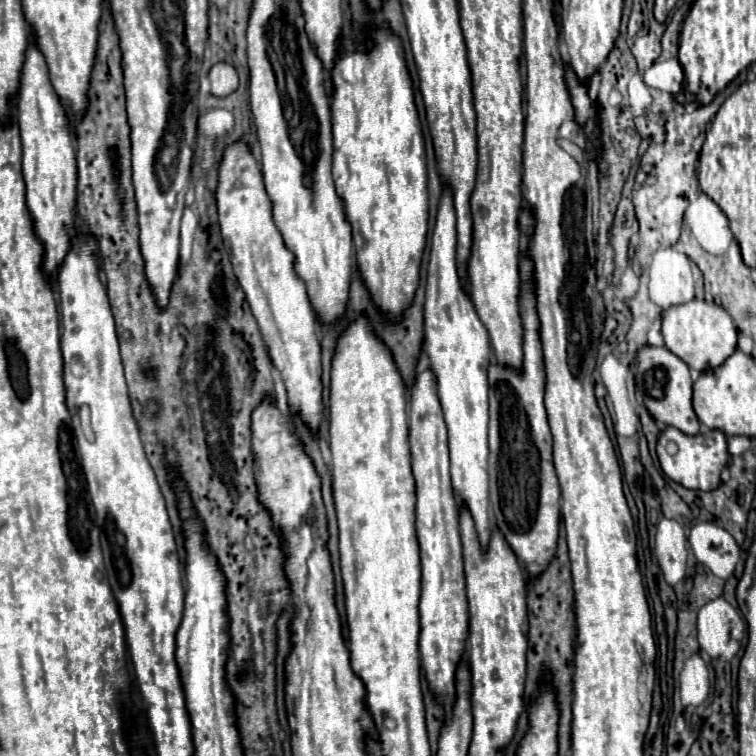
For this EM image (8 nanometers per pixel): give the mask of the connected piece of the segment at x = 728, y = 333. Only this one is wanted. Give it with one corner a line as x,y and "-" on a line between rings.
692,300
680,306
672,306
662,314
662,336
670,352
682,358
690,368
704,372
724,364
726,358
736,350
738,330
728,312
720,304

